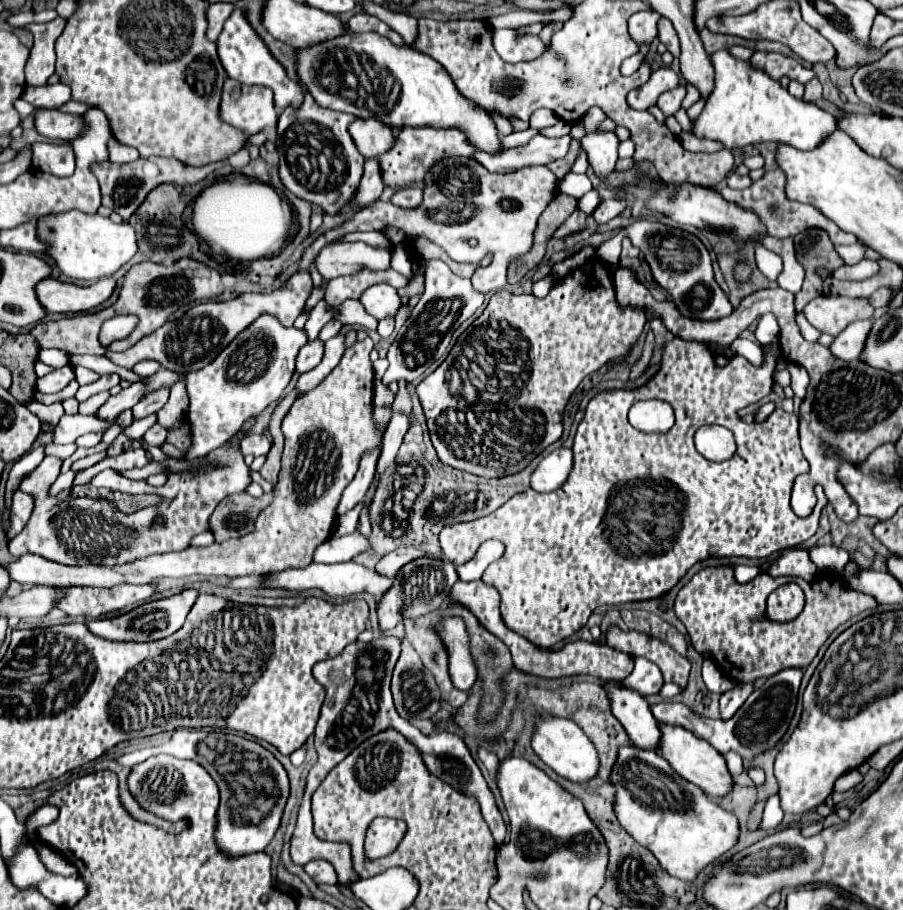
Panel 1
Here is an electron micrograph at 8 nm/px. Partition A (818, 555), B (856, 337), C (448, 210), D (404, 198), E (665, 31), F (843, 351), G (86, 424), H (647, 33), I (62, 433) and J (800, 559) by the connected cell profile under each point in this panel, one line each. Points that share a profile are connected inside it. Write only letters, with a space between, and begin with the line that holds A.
A
B F
C
D
E
G I
H
J

